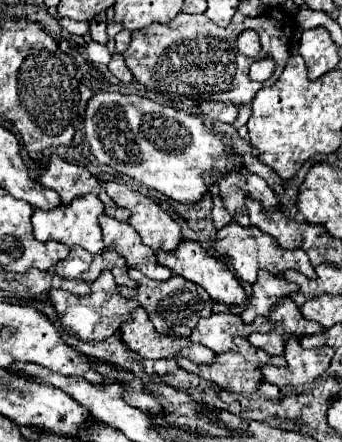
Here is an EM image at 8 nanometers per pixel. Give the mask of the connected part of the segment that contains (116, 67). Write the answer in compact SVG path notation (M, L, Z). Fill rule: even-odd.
M113 54L113 56L111 56L109 70L111 70L111 74L117 76L121 82L131 82L131 80L133 80L133 74L131 74L131 70L125 66L125 60L123 60L121 54Z

